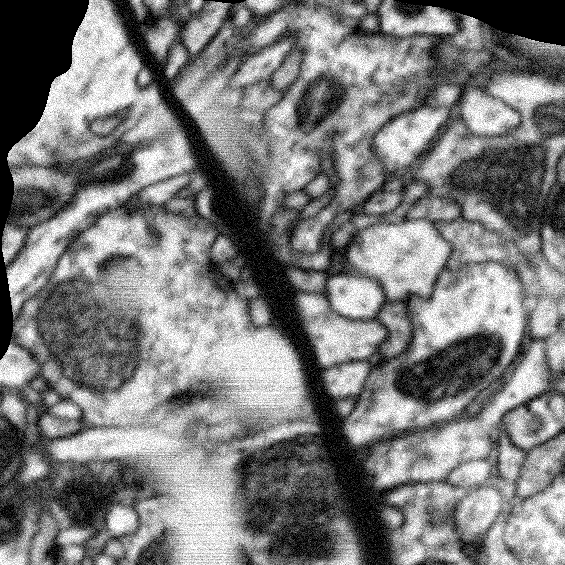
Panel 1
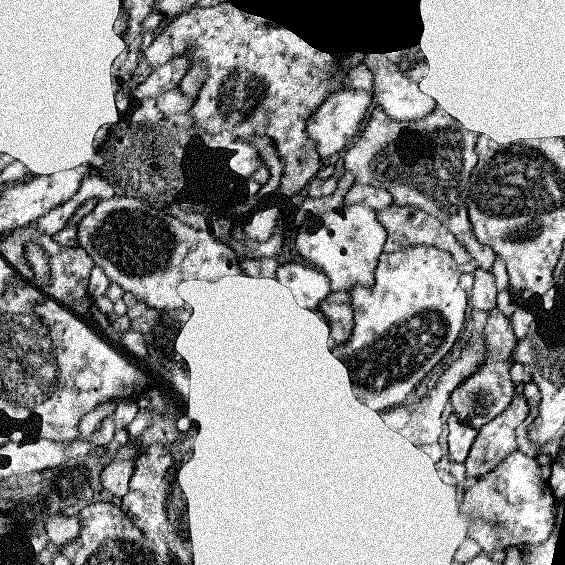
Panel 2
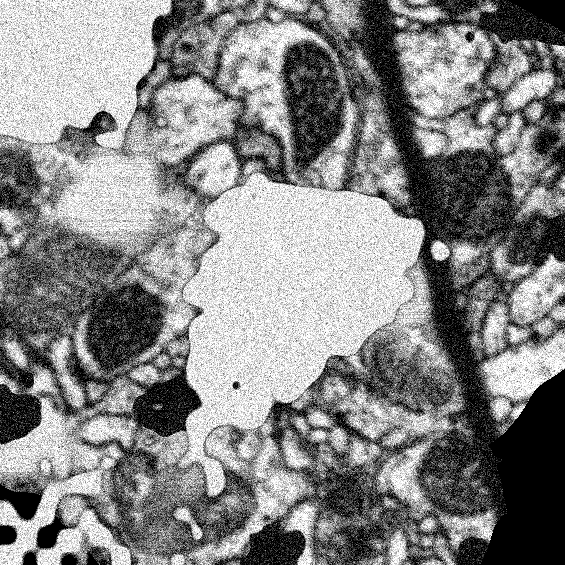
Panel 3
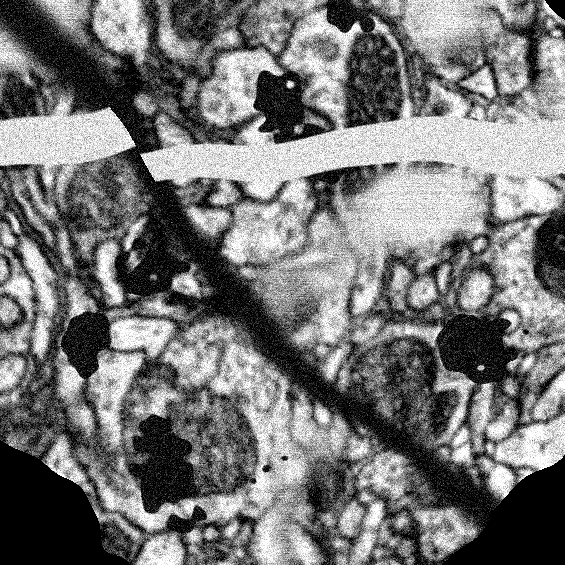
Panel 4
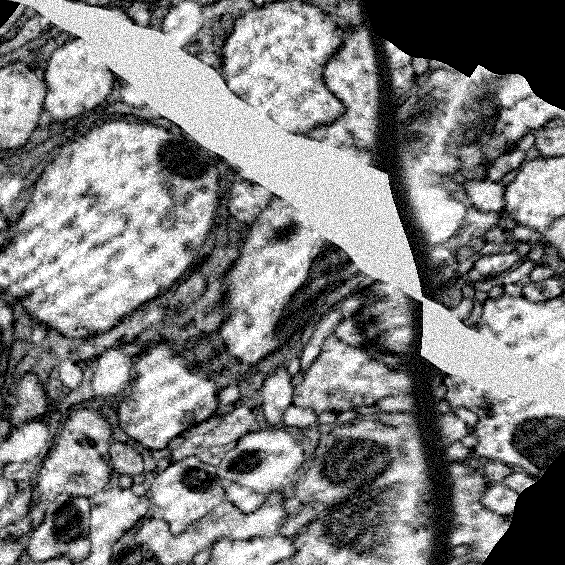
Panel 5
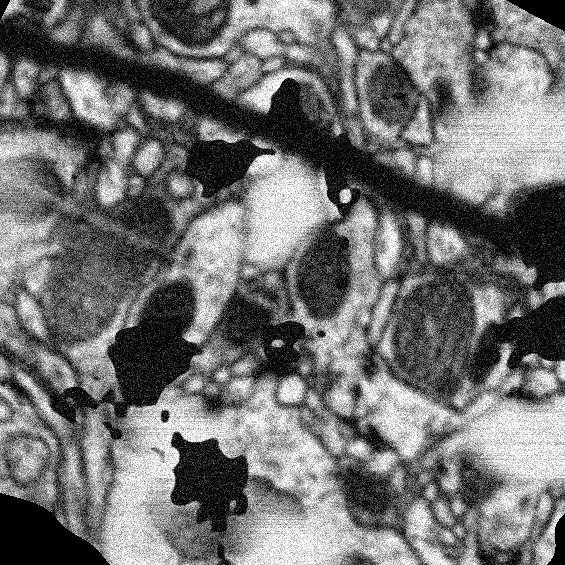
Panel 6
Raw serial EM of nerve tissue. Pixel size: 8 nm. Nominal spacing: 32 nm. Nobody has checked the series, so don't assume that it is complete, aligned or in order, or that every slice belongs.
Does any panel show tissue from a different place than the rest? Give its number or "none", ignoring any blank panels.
5

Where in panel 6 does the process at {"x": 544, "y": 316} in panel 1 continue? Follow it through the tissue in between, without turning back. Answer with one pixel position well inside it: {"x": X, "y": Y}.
{"x": 265, "y": 42}

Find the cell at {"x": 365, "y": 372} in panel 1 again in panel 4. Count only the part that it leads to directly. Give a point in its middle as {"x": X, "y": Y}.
{"x": 327, "y": 237}

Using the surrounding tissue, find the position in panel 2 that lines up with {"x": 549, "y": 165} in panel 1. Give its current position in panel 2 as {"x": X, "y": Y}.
{"x": 468, "y": 146}

